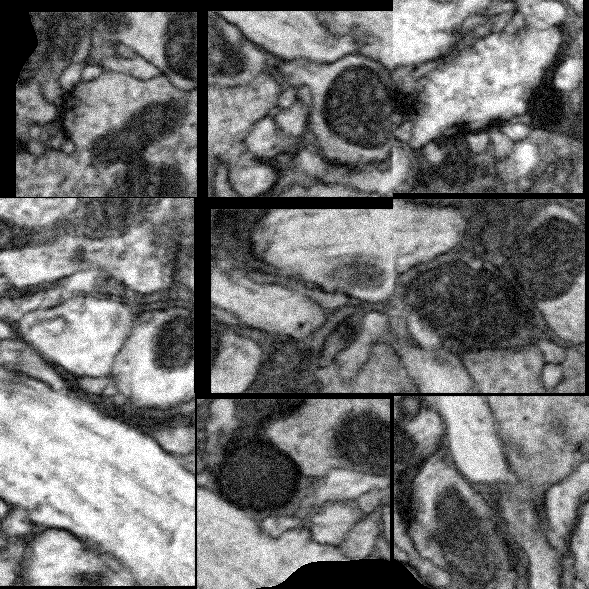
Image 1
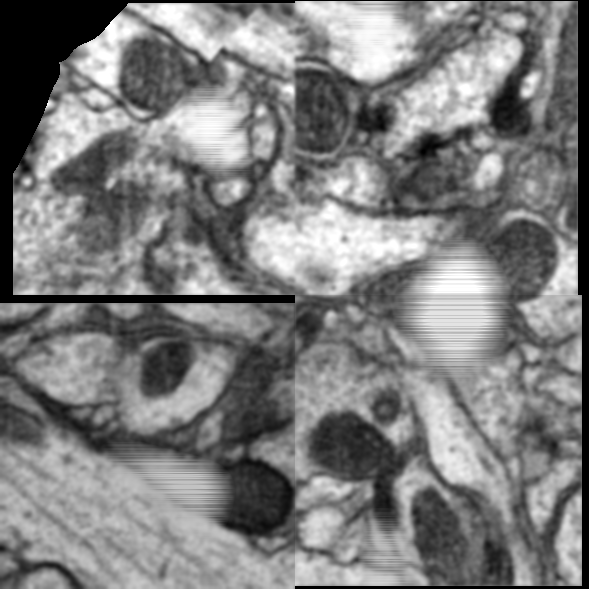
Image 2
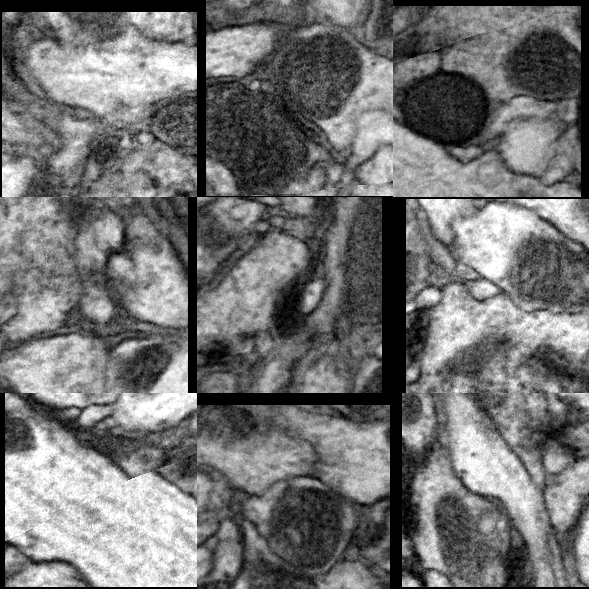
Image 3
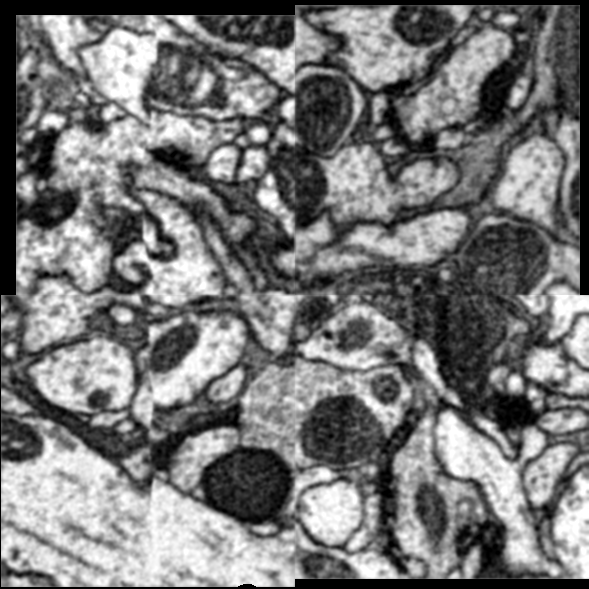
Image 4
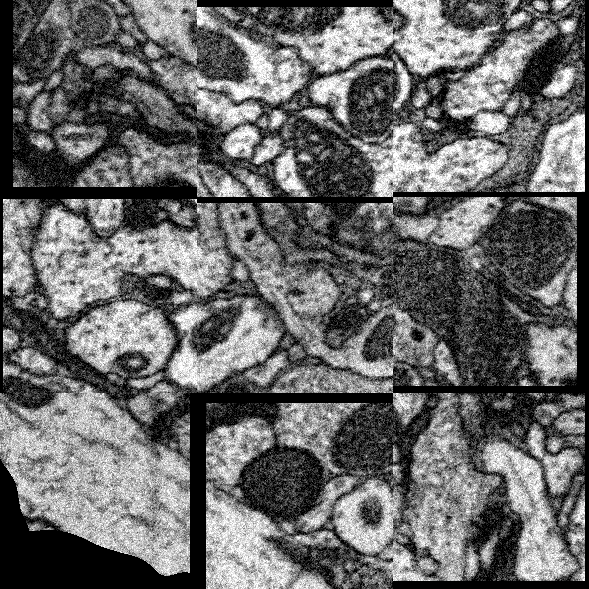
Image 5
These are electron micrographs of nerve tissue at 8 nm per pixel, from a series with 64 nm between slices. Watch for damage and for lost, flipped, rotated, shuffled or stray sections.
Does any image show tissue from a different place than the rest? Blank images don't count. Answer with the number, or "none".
none

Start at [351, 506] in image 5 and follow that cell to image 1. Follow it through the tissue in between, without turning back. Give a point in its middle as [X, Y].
[327, 529]

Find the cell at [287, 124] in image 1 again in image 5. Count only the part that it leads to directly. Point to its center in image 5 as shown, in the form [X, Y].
[271, 146]

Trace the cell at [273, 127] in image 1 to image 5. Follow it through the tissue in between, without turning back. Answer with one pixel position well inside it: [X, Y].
[240, 144]

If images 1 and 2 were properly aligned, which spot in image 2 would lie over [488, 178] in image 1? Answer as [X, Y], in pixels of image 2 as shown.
[458, 191]

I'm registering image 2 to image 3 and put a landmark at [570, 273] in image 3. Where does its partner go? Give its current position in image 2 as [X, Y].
[184, 81]

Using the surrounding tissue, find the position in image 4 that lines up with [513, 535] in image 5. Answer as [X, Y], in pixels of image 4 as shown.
[495, 538]

